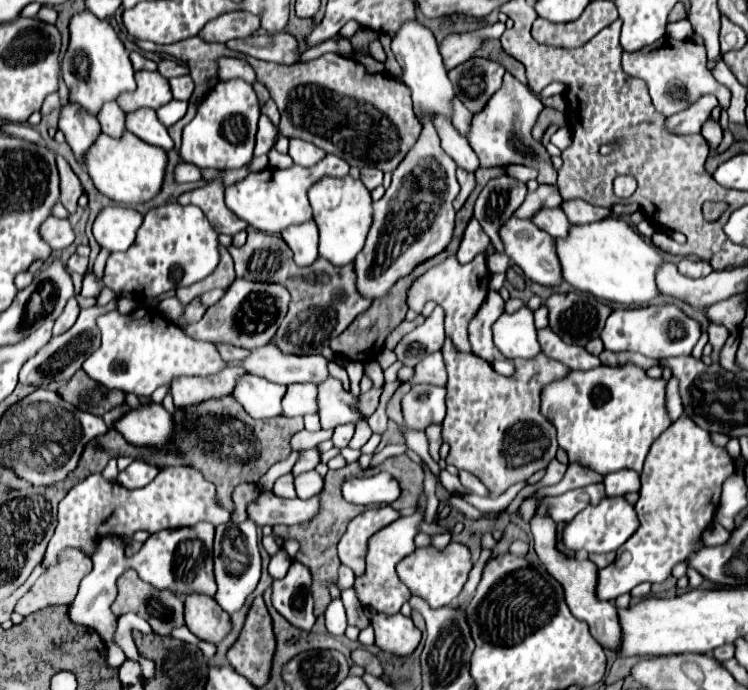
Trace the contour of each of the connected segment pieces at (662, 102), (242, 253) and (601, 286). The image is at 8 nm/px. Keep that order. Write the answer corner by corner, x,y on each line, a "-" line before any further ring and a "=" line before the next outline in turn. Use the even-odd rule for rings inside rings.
664,38
656,44
662,46
648,46
642,48
634,54
624,54
622,56
622,68
626,74
640,78
646,82
654,108
664,114
664,116
672,116
676,112
682,112
690,106
690,92
708,92
714,94
718,98
718,102
728,108
730,104
730,90
726,86
722,86
720,82
714,80
712,72
708,70
708,60
706,60
706,48
698,46
690,40
672,40
672,38
=
250,230
248,240
242,248
230,246
228,250
234,258
238,278
266,284
282,284
292,294
288,314
282,320
276,336
272,338
272,342
284,354
320,354
332,338
340,336
352,324
352,320
372,304
356,292
356,276
352,272
352,264
336,268
328,264
328,260
320,258
316,260
316,264
312,264
312,268
296,268
292,260
292,250
284,244
280,236
=
610,216
596,224
572,226
568,240
556,240
560,266
564,266
564,280
576,290
590,292
620,306
646,306
660,296
656,272
666,262
662,252
644,240
628,222

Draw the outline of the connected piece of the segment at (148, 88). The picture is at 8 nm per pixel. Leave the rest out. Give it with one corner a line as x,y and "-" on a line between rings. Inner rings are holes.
148,70
136,72
136,84
138,84
136,92
128,92
120,96
120,100
116,100
122,110
138,110
138,108
158,110
160,106
172,100
170,84
158,72
148,72

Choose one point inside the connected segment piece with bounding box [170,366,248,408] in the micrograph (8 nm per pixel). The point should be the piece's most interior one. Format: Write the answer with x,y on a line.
186,392

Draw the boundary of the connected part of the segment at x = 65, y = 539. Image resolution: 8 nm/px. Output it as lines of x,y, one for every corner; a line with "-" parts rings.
188,466
162,468
160,474
142,490
128,490
118,482
106,480
100,472
88,476
70,494
60,502
58,526
48,544
46,558
42,568
48,570
58,564
58,558
64,550
76,548
86,556
94,556
98,542
108,536
116,536
124,542
126,548
132,548
132,538
138,530
148,528
158,532
164,528
184,528
198,522
210,522
214,526
230,522
232,512
226,510
216,494
216,486
208,482
198,470

